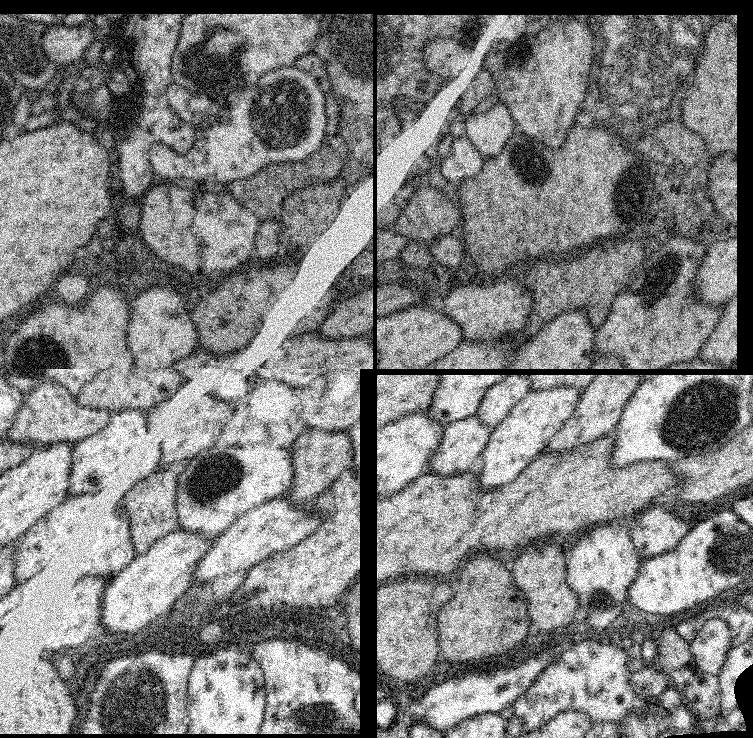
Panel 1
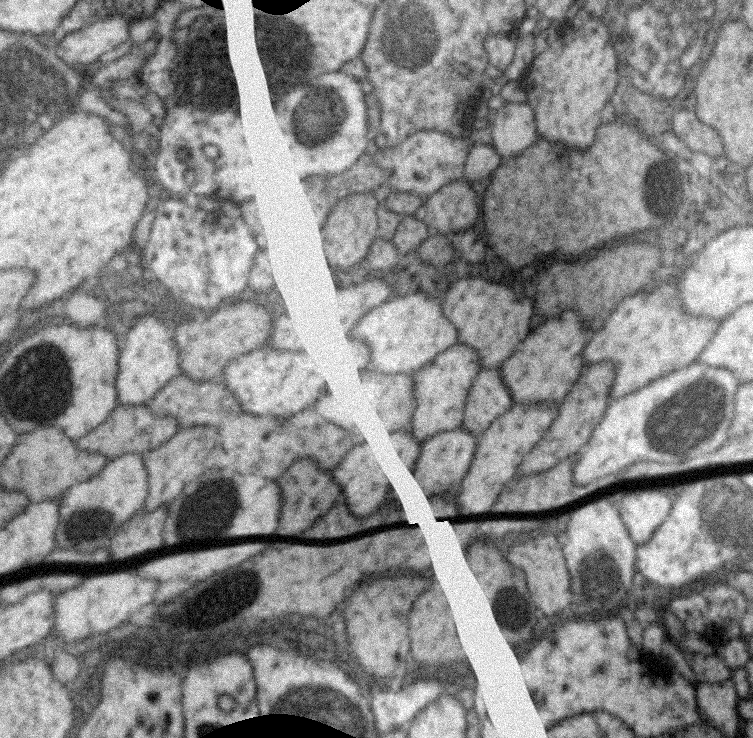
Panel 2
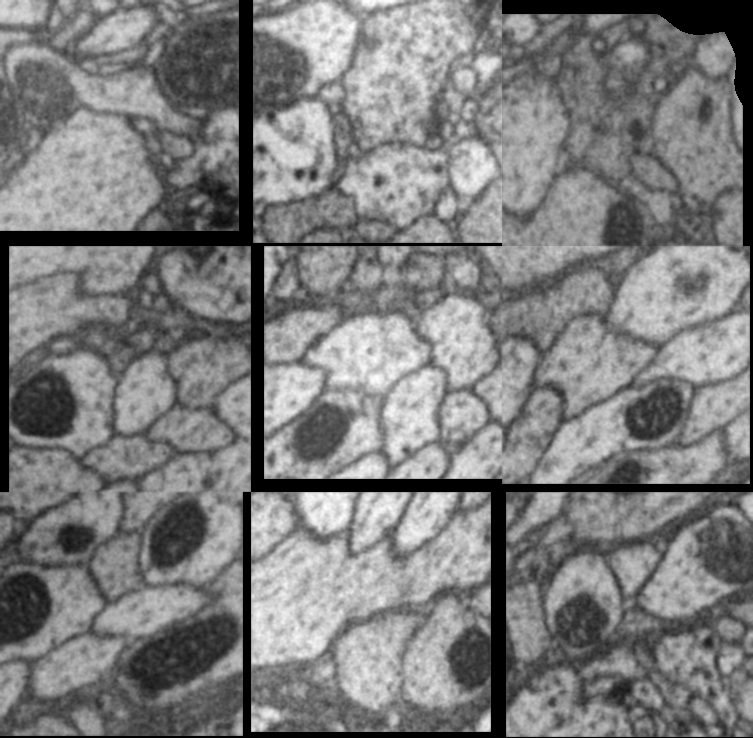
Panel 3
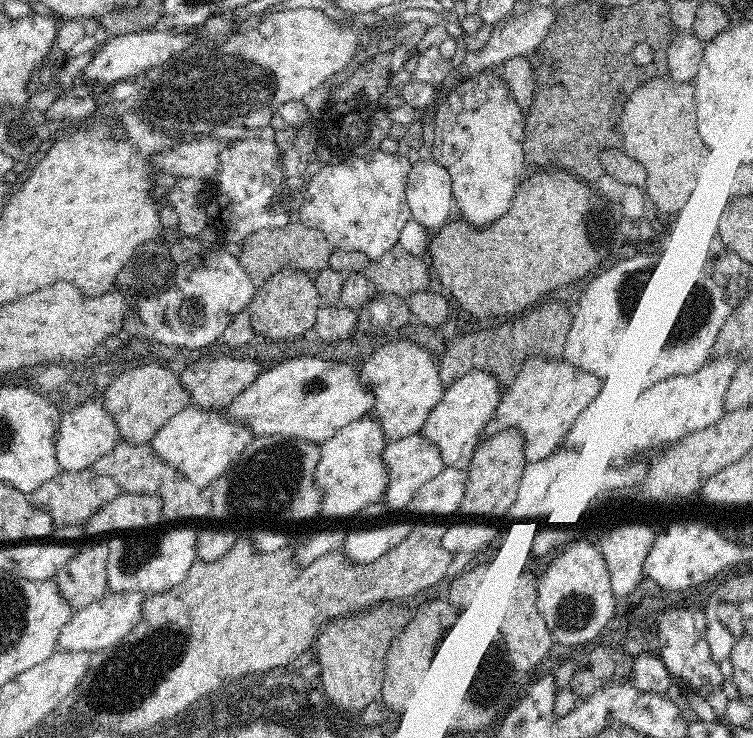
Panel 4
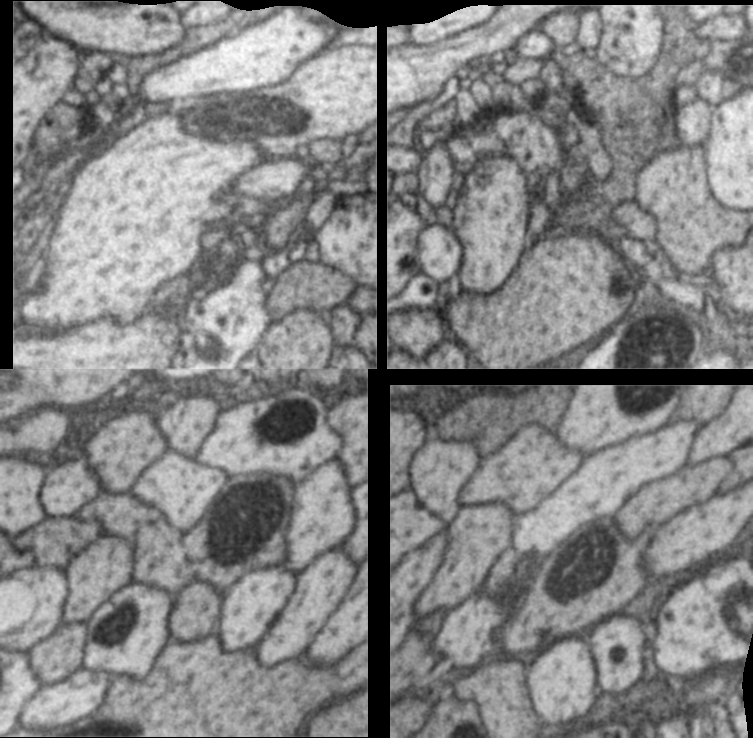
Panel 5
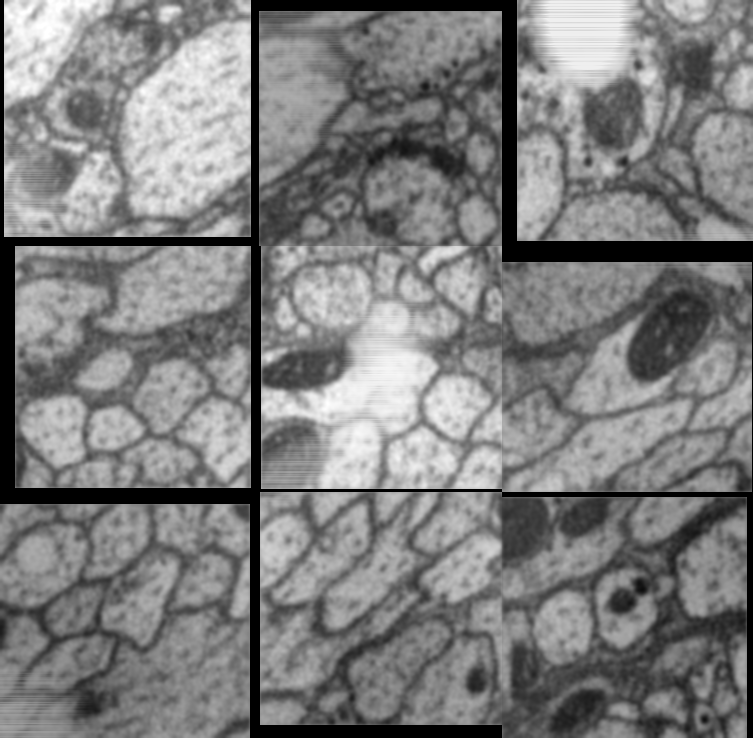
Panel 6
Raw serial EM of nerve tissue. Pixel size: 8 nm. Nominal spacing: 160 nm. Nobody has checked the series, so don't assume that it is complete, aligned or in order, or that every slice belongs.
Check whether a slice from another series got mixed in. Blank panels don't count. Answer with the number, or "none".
none

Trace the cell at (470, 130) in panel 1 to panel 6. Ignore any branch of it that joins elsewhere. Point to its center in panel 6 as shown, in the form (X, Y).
(477, 221)

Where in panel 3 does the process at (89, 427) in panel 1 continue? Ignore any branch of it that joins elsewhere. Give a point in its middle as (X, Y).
(47, 481)

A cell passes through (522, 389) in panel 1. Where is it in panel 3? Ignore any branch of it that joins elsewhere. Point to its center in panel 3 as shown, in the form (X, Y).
(464, 413)

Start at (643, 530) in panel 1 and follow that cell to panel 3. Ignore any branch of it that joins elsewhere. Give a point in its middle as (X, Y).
(634, 564)

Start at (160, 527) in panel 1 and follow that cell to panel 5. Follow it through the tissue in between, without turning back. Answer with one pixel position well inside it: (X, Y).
(59, 655)

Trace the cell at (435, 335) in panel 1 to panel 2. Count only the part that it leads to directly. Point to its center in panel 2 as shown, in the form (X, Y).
(406, 333)

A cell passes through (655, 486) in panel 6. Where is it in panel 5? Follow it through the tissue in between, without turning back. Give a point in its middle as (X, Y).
(655, 502)

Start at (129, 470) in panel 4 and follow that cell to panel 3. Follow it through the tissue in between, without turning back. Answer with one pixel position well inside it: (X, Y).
(189, 429)

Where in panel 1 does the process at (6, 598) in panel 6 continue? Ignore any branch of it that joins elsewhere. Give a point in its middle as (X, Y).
(101, 461)

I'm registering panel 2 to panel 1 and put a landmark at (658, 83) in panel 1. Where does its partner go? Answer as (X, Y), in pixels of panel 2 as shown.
(676, 61)

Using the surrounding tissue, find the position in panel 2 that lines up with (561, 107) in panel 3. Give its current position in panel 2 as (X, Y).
(604, 75)

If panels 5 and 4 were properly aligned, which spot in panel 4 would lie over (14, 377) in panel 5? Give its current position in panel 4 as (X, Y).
(13, 346)

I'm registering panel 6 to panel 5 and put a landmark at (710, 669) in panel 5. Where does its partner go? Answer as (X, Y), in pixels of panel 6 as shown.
(717, 611)

